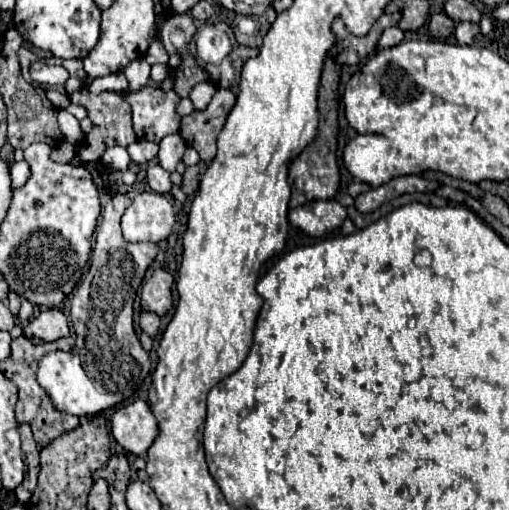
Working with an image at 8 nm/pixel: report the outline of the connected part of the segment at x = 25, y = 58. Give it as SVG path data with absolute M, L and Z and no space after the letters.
M21 49L21 51L19 51L21 71L23 71L23 77L25 77L29 83L35 83L35 81L31 81L31 77L29 77L29 65L31 65L35 59L37 59L37 57L35 57L35 53L31 53L31 51L25 51L25 49Z

